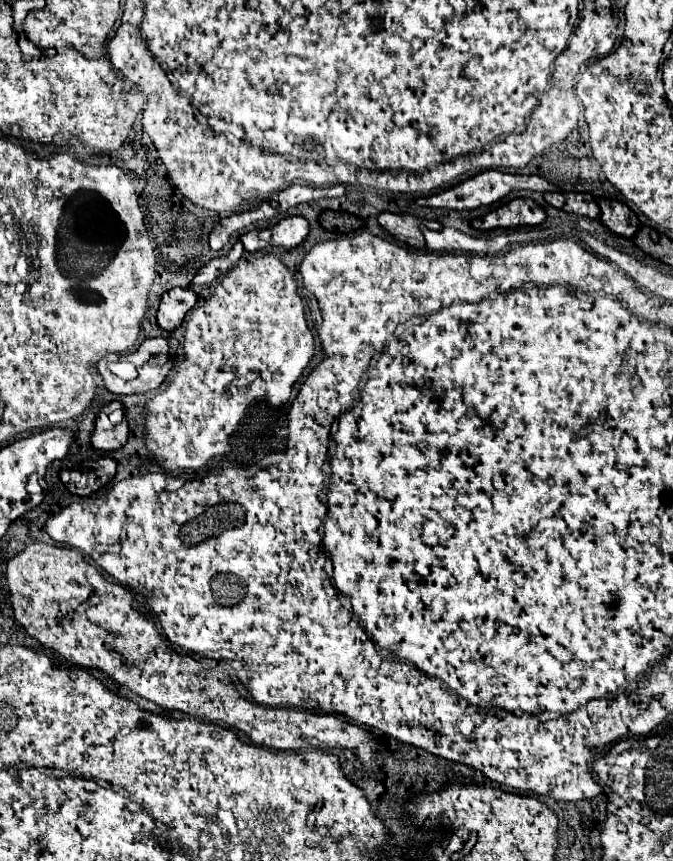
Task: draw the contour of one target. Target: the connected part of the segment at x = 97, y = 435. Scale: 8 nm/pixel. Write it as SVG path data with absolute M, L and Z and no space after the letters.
M110 401L106 403L98 415L96 415L96 427L90 435L90 445L94 449L100 449L100 451L116 451L120 449L126 439L128 439L128 423L126 421L120 421L116 425L112 425L108 421L108 415L114 411L114 409L122 409L122 403L118 401Z

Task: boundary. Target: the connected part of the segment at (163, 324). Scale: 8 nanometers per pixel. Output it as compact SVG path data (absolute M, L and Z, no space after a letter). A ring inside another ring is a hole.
M170 289L162 295L160 307L158 307L158 327L164 331L174 331L184 321L184 315L194 307L196 293L190 289Z

